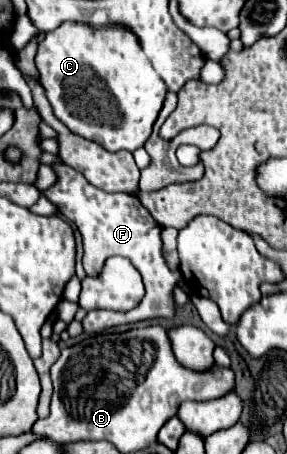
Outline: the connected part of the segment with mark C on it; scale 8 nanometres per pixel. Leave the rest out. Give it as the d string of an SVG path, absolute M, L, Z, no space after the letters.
M63 22L57 30L47 32L37 46L35 66L39 70L41 86L45 88L47 100L53 106L55 116L77 136L97 142L109 152L117 150L137 150L145 144L153 130L159 110L163 108L167 86L157 76L155 68L149 64L149 58L143 54L141 42L137 36L123 24L107 26L89 26L85 22Z

